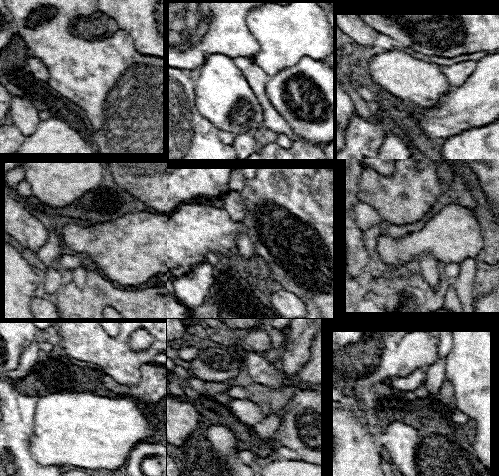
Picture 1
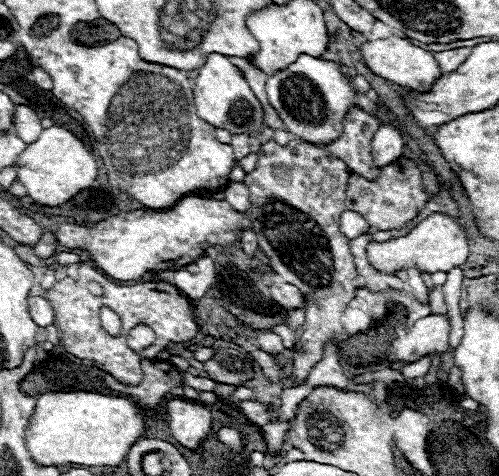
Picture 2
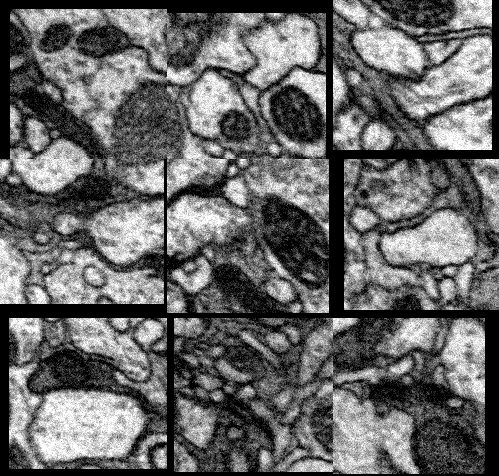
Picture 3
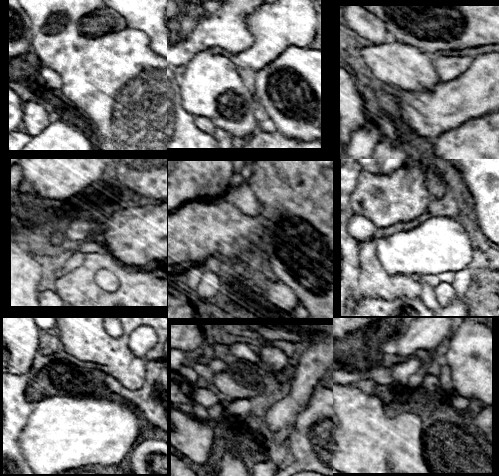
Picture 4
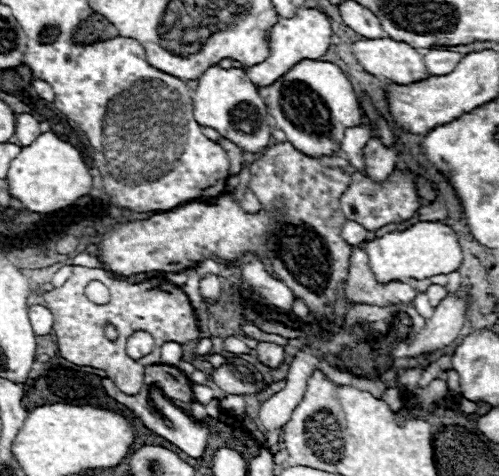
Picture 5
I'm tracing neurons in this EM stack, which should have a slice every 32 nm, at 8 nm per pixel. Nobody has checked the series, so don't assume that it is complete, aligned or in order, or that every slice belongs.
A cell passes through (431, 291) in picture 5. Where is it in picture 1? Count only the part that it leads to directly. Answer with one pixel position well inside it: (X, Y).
(451, 301)

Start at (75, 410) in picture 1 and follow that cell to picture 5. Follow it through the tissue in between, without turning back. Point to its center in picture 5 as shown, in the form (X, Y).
(57, 439)

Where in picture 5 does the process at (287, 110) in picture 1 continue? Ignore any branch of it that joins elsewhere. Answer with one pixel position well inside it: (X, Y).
(314, 104)

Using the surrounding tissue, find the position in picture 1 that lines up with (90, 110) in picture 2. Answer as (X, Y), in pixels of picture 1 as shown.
(86, 104)

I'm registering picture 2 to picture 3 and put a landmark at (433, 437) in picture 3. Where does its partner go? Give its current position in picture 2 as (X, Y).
(448, 440)

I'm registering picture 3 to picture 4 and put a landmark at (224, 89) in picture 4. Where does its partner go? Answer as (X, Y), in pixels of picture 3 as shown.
(229, 112)

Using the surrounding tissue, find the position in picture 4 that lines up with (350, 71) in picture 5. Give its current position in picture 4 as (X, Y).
(357, 77)

